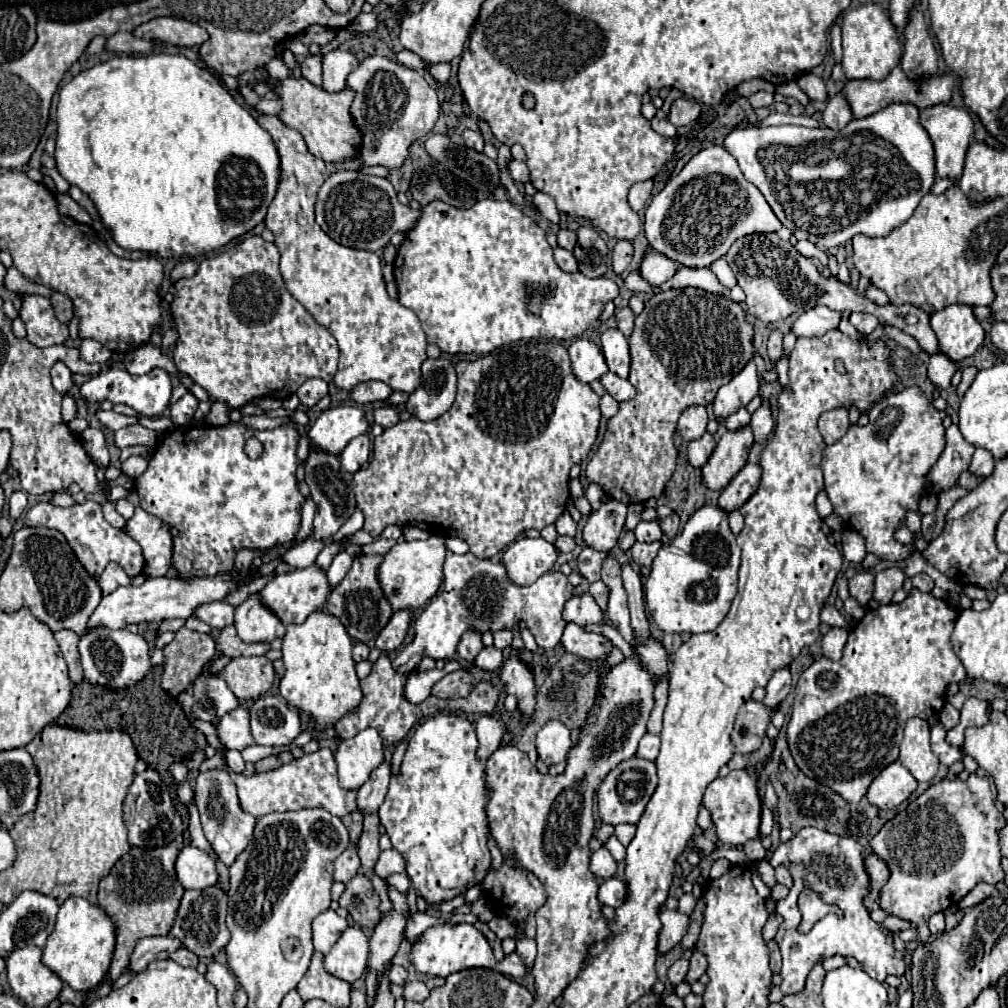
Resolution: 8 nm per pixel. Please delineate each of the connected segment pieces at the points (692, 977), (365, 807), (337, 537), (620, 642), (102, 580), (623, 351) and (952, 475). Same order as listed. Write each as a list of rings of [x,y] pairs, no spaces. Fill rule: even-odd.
[[[693,951],[693,955],[691,955],[691,961],[689,961],[691,965],[689,965],[689,971],[687,971],[687,977],[685,977],[685,981],[689,983],[689,985],[693,985],[703,973],[705,973],[705,969],[707,969],[707,959],[705,959],[705,955],[703,953],[699,953],[699,951]]]
[[[381,763],[369,777],[369,781],[357,789],[357,809],[363,815],[371,815],[377,813],[379,805],[385,799],[387,793],[387,785],[391,779],[391,767],[389,763]]]
[[[356,508],[354,513],[349,518],[349,521],[341,527],[341,531],[339,533],[335,533],[333,535],[333,541],[341,541],[343,537],[347,537],[347,535],[353,535],[355,531],[360,530],[364,524],[364,515],[359,508]]]
[[[587,625],[587,629],[591,629],[591,631],[601,631],[611,643],[615,643],[621,651],[623,651],[623,655],[627,657],[627,659],[631,659],[633,657],[633,653],[631,653],[631,647],[629,647],[629,643],[619,635],[619,631],[613,627],[613,625],[605,625],[605,627],[595,627],[595,625]]]
[[[109,563],[97,581],[99,581],[99,587],[101,587],[103,595],[109,595],[117,587],[131,583],[131,579],[127,577],[127,573],[117,563]]]
[[[607,329],[601,335],[601,351],[607,361],[609,371],[619,377],[629,375],[629,345],[625,335],[619,329]]]
[[[955,423],[949,425],[949,429],[947,429],[947,447],[941,453],[935,467],[931,469],[931,473],[927,477],[927,487],[935,493],[953,487],[957,483],[959,473],[967,471],[973,451],[975,451],[975,447],[971,447],[971,443],[967,443],[963,439],[958,425],[955,425]]]

